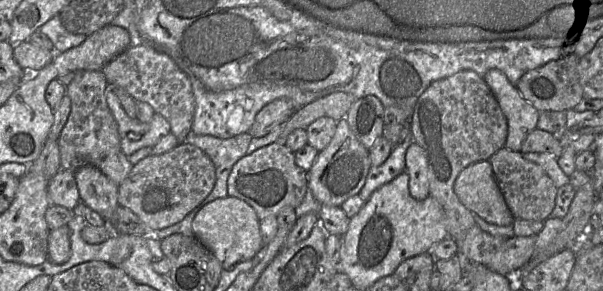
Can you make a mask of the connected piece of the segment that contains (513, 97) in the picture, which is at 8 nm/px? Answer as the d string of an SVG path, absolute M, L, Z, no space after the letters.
M490 69L483 80L493 92L507 119L508 133L504 147L520 152L526 136L537 128L539 110L521 96L502 71Z

